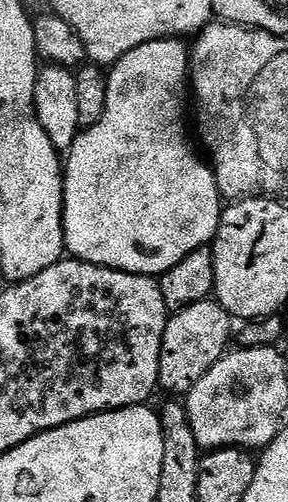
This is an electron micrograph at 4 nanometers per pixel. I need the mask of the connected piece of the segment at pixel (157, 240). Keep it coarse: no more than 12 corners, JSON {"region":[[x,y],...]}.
{"region":[[189,46],[133,48],[66,151],[72,259],[158,276],[225,206]]}

